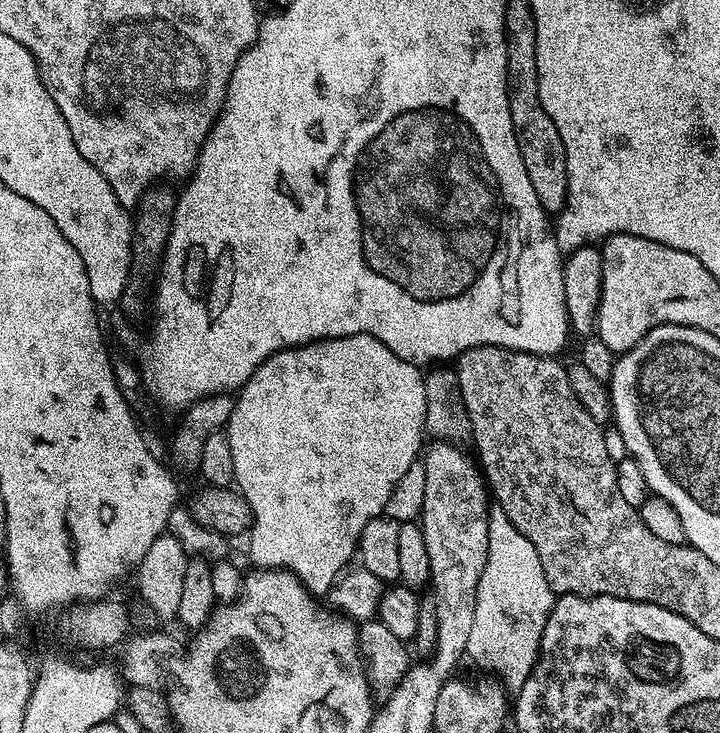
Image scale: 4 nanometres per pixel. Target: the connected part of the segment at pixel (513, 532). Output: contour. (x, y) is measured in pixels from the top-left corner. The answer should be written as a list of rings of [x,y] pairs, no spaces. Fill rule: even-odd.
[[[499,506],[488,510],[488,553],[474,602],[474,626],[470,629],[467,659],[481,664],[509,693],[522,690],[540,653],[542,634],[550,618],[554,594],[542,574],[542,562],[534,542],[506,518]]]

